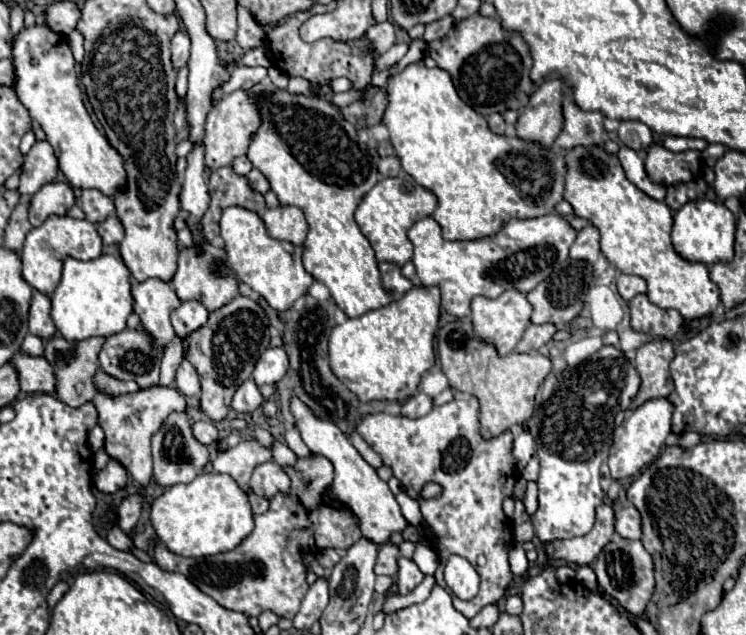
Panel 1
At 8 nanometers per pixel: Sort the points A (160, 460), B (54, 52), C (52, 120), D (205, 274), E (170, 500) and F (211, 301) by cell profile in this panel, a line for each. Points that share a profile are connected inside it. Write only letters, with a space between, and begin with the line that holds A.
A
B C
D F
E

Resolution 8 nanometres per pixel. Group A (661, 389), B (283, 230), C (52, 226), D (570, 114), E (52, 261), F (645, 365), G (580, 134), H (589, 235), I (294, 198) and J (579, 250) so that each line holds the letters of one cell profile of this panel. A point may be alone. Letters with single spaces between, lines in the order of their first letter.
A F
B
C E
D G
H J
I

